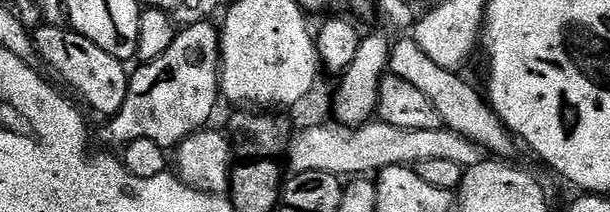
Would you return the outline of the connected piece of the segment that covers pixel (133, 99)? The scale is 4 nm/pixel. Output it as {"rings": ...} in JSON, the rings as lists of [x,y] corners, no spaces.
{"rings":[[[205,21],[185,26],[162,57],[131,72],[126,105],[107,120],[106,142],[123,145],[135,139],[149,139],[172,149],[207,124],[204,122],[216,111],[216,99],[221,98],[220,32],[212,25]]]}

